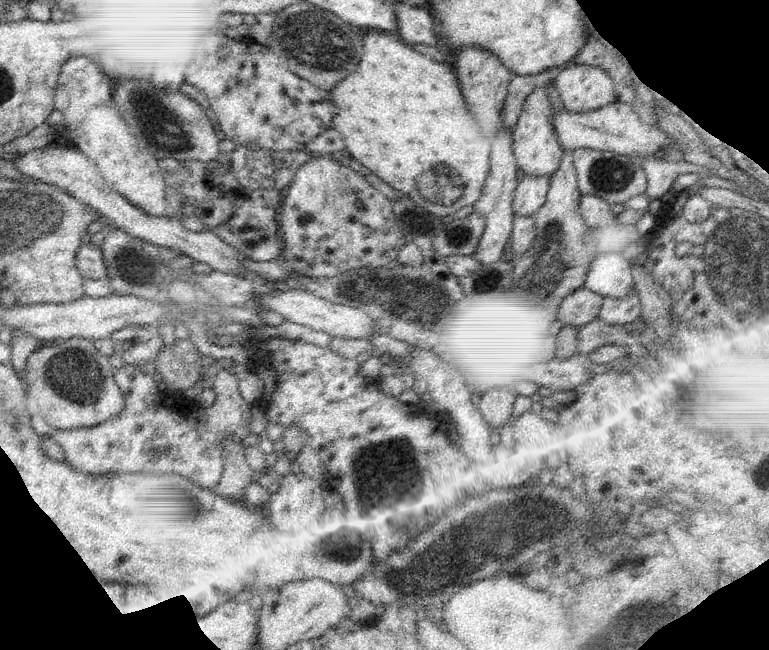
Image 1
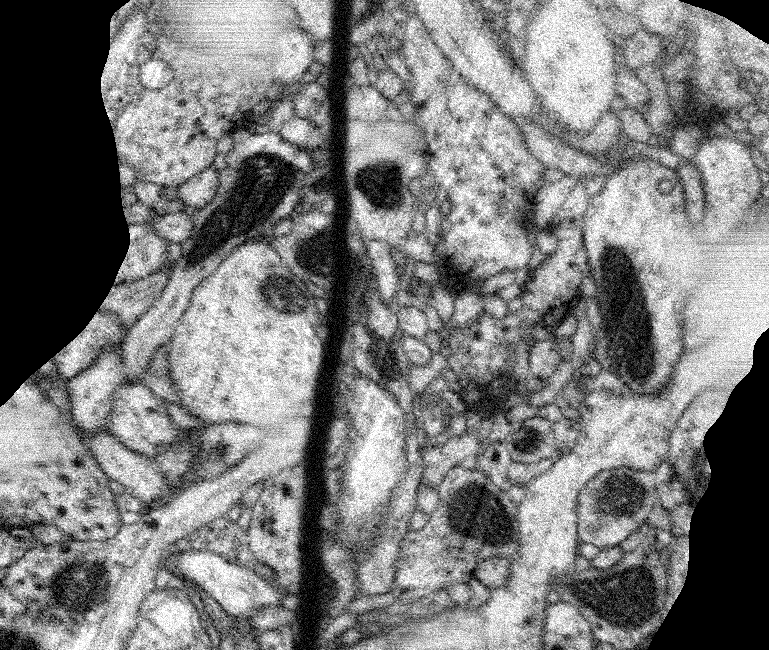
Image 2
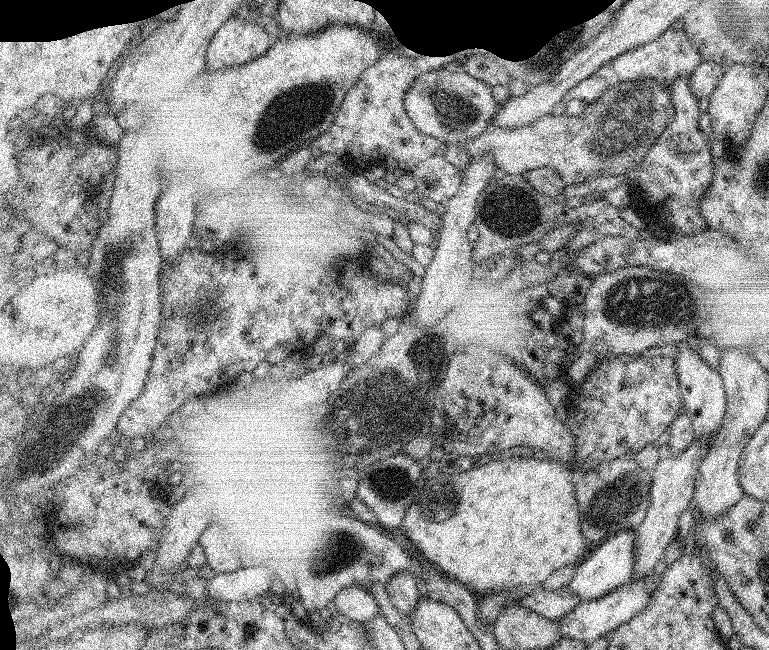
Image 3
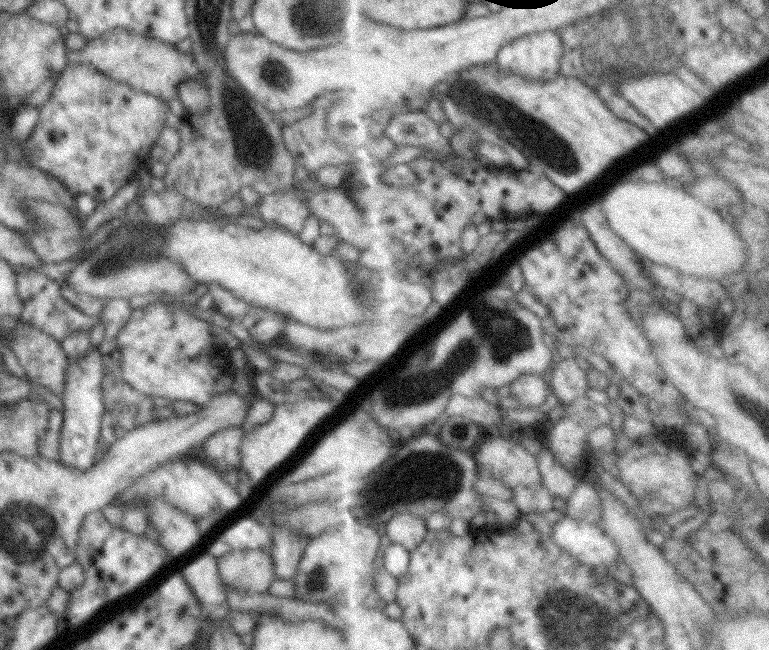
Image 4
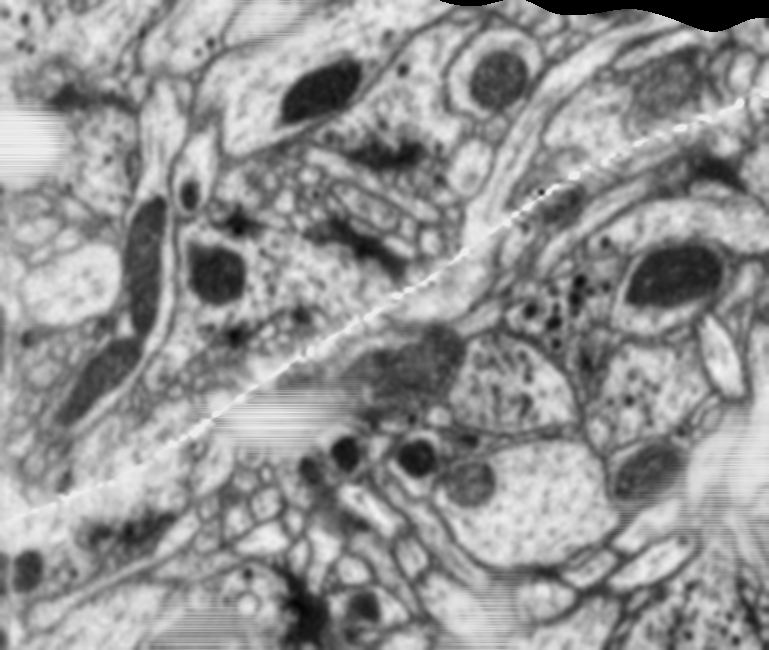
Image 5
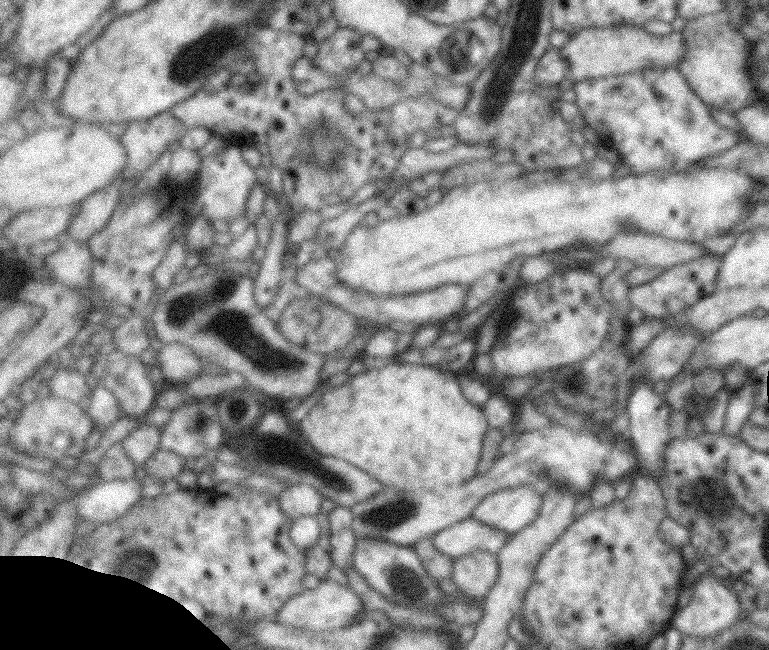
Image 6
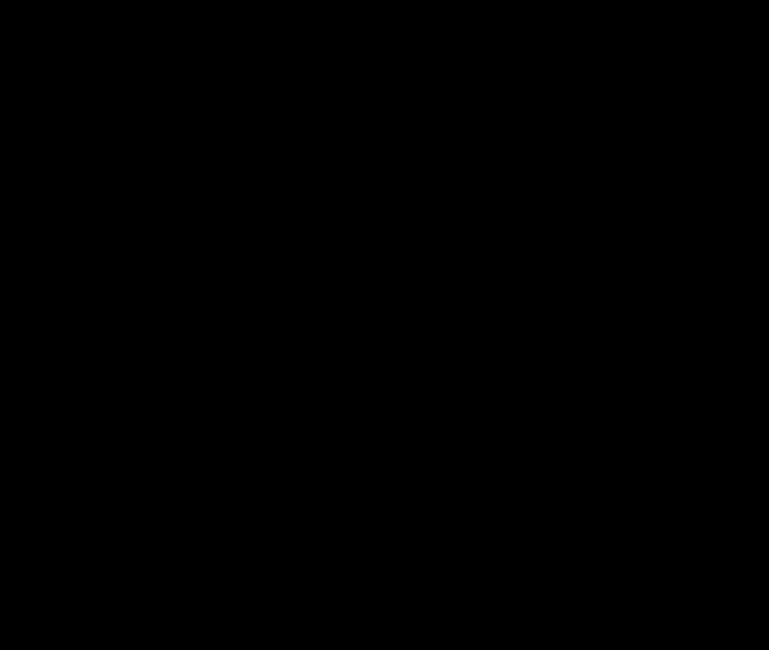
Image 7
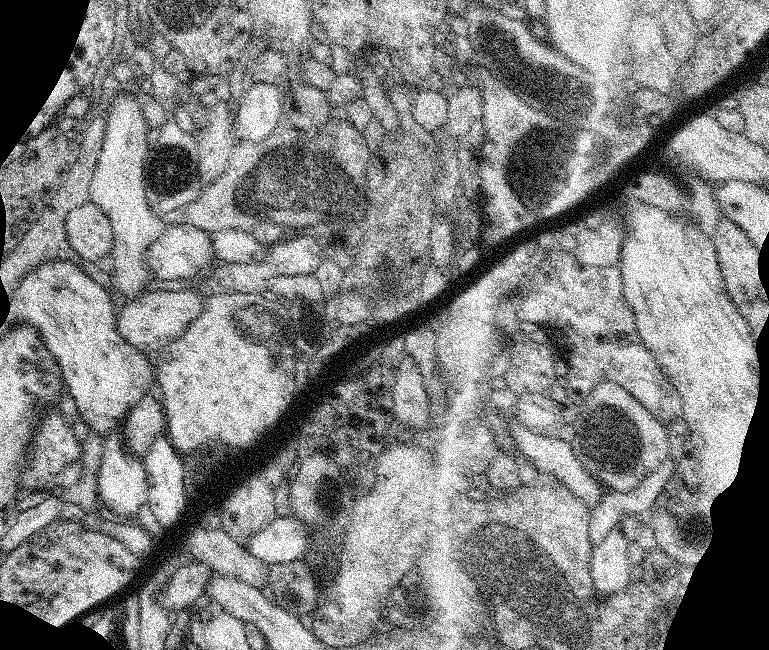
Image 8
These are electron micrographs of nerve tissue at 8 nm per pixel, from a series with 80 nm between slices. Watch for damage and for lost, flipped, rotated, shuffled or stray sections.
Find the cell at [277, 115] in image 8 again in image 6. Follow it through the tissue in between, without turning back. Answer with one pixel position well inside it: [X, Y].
[113, 500]

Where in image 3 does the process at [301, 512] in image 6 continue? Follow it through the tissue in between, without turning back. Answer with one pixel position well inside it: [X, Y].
[357, 603]

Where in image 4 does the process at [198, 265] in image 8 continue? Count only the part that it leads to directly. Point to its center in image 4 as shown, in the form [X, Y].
[326, 564]

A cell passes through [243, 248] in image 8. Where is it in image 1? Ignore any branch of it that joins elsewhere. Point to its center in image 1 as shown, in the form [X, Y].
[528, 196]

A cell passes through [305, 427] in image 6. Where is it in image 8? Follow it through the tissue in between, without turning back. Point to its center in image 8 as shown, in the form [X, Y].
[232, 378]

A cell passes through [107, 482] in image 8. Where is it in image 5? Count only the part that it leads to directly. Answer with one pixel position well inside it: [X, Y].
[662, 560]

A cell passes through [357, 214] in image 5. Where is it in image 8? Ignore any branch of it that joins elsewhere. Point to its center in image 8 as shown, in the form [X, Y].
[583, 307]

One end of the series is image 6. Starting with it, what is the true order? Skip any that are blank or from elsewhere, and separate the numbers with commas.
6, 4, 2, 3, 5, 1, 8

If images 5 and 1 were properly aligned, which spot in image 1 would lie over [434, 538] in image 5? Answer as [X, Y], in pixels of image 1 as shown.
[504, 184]

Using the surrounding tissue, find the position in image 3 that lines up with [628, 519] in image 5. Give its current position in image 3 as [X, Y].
[598, 549]

